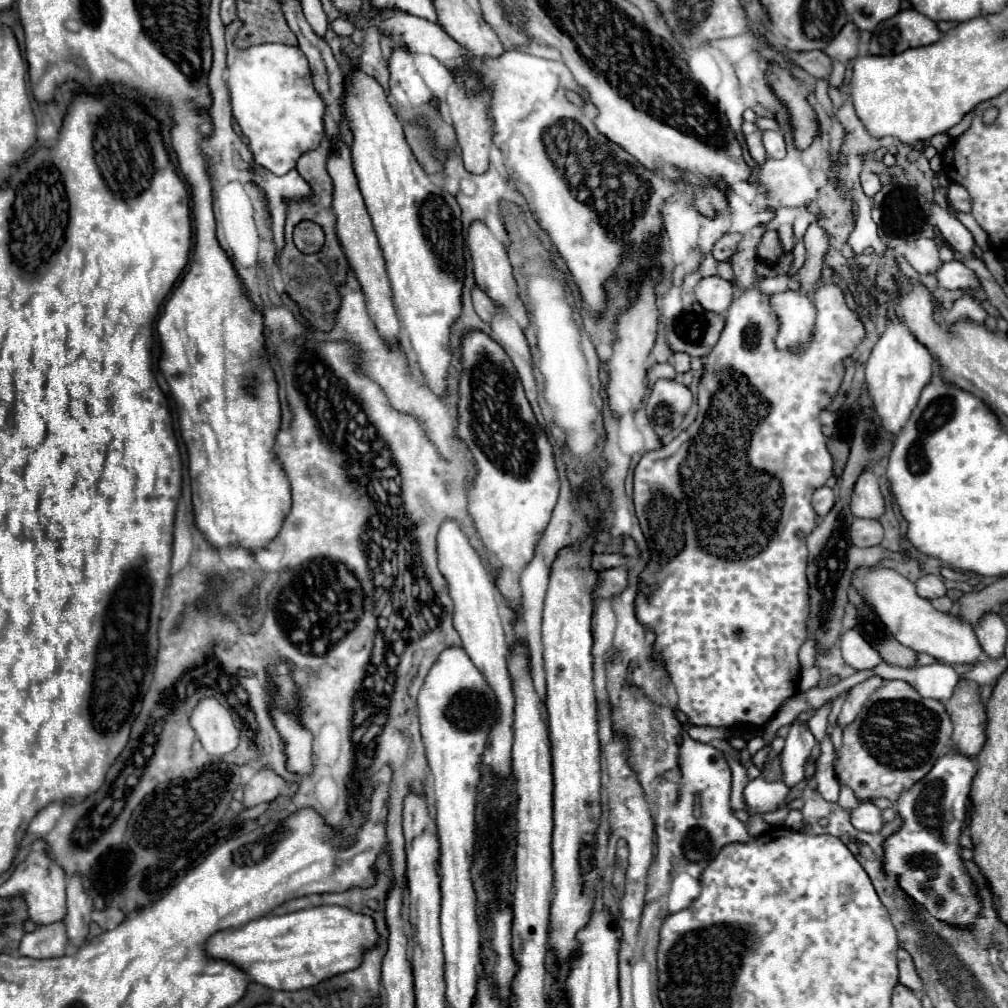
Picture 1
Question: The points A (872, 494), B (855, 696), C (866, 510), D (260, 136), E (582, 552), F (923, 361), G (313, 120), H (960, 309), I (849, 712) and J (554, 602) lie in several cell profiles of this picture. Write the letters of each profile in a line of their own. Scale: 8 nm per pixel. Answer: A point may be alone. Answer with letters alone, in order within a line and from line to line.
A C
B I
D G
E J
F
H

